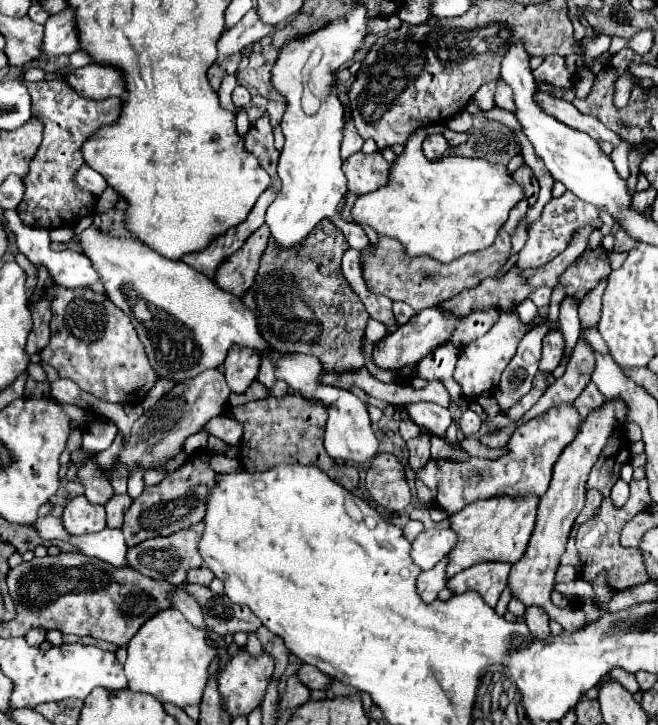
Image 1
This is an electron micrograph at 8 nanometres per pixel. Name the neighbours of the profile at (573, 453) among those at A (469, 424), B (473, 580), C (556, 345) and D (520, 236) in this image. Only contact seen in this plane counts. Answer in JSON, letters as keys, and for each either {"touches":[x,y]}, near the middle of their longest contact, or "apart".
{"A":"apart","B":{"touches":[508,575]},"C":"apart","D":"apart"}

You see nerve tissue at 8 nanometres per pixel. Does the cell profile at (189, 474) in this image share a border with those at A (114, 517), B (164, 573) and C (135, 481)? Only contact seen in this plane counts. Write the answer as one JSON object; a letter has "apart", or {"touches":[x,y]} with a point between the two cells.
{"A":{"touches":[124,512]},"B":{"touches":[165,534]},"C":{"touches":[140,494]}}

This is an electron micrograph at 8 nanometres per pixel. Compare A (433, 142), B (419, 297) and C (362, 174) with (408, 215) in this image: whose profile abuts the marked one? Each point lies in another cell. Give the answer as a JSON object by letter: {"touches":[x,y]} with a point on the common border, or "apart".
{"A":{"touches":[422,150]},"B":{"touches":[433,257]},"C":{"touches":[379,187]}}

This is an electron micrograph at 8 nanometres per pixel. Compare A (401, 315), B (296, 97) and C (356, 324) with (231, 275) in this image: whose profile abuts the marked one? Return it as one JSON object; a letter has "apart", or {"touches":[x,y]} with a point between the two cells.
{"A":"apart","B":{"touches":[268,228]},"C":{"touches":[258,268]}}

